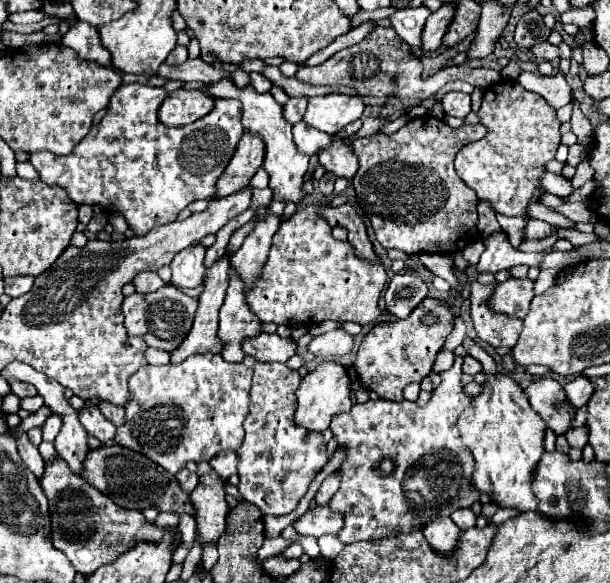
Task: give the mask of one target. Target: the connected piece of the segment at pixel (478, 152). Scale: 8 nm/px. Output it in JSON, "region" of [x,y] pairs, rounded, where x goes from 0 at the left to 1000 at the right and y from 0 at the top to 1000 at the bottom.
{"region":[[[821,136],[795,156],[782,197],[802,225],[789,242],[769,245],[749,262],[749,300],[785,341],[802,345],[815,365],[834,372],[861,369],[864,352],[877,348],[887,334],[880,307],[890,297],[890,283],[910,269],[920,242],[920,211],[910,201],[910,187],[887,163],[861,156],[844,139]]]}

